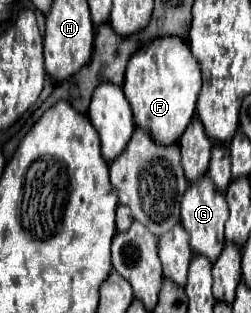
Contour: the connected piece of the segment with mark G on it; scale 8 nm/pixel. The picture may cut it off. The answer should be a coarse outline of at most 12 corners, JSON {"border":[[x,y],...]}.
{"border":[[210,177],[182,199],[190,249],[212,263],[224,249],[228,205]]}

